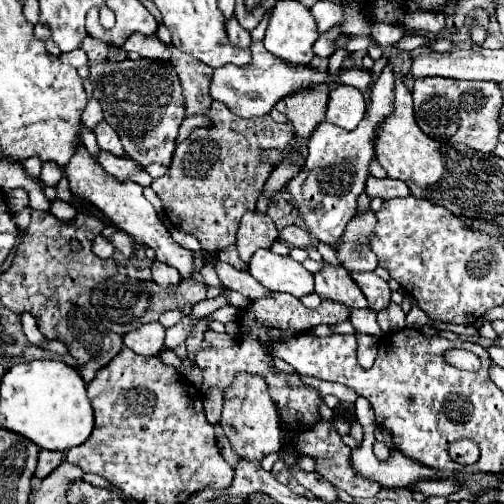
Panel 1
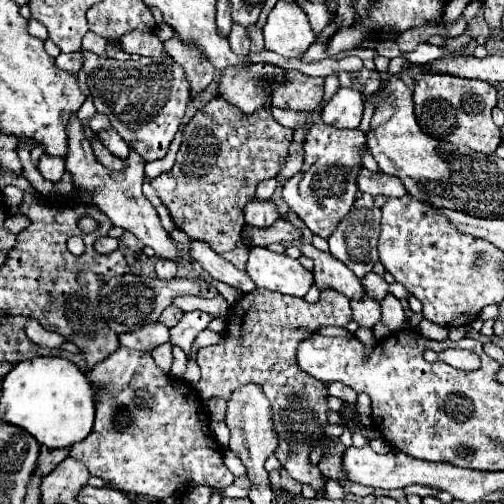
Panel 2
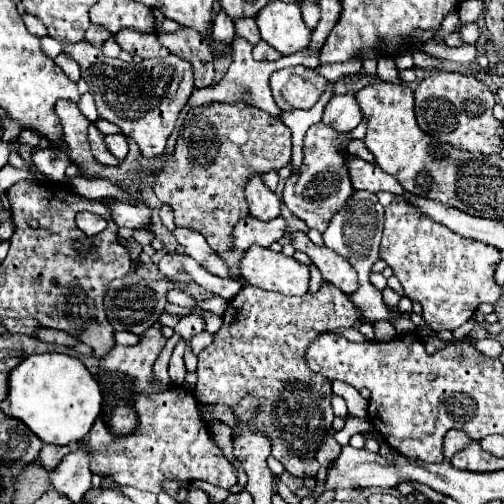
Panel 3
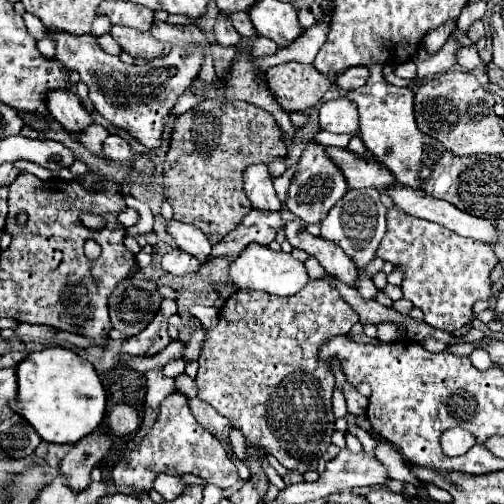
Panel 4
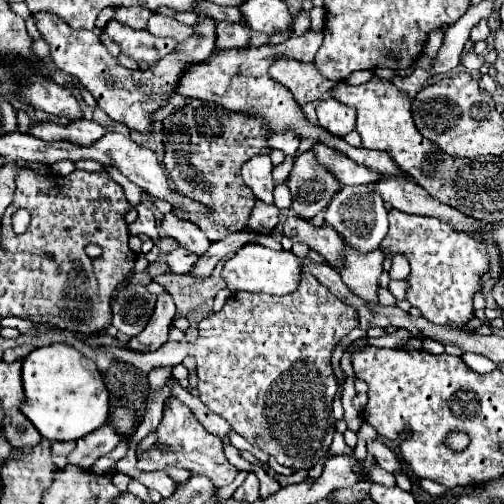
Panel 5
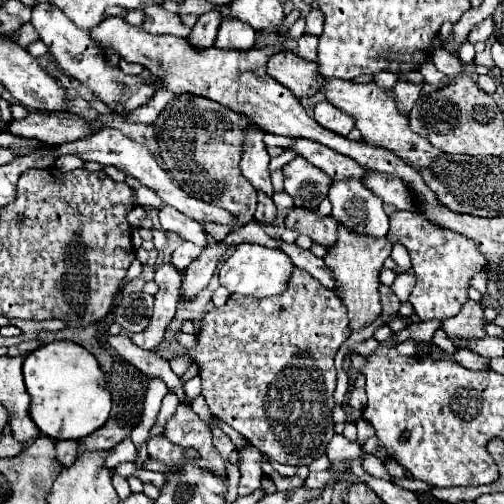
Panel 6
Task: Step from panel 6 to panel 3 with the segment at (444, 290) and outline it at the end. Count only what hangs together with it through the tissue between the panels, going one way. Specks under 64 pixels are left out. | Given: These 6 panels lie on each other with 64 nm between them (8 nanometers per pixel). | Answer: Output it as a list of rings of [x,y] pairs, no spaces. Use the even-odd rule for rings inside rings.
[[[400,196],[384,212],[380,258],[392,268],[406,296],[422,304],[422,316],[434,330],[454,330],[468,322],[480,304],[496,304],[502,296],[502,288],[494,278],[502,254],[494,246],[448,230]]]

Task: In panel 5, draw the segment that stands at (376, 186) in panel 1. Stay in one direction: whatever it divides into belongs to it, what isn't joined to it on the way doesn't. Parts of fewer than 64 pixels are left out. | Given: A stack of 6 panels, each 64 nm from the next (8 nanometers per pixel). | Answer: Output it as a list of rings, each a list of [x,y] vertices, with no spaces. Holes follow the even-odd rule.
[[[316,144],[316,146],[312,146],[312,150],[316,152],[316,158],[320,160],[320,164],[324,164],[328,170],[332,170],[332,174],[346,186],[358,186],[358,184],[368,186],[368,184],[376,184],[382,178],[380,172],[370,170],[370,168],[350,160],[336,148]]]

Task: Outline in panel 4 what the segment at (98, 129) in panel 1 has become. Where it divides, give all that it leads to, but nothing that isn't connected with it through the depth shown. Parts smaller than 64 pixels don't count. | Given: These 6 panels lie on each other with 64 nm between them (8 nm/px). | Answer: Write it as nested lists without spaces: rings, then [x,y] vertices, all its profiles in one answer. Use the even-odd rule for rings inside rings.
[[[109,134],[104,142],[104,156],[112,162],[124,162],[132,158],[132,150],[130,150],[130,144],[122,136]]]

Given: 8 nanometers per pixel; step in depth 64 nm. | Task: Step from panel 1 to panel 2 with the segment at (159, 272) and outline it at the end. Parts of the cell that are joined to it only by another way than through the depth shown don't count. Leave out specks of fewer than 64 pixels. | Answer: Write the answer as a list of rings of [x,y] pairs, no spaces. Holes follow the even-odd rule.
[[[158,260],[154,268],[156,268],[156,276],[160,280],[172,280],[178,274],[178,266],[172,264],[172,262],[168,262],[168,260]]]

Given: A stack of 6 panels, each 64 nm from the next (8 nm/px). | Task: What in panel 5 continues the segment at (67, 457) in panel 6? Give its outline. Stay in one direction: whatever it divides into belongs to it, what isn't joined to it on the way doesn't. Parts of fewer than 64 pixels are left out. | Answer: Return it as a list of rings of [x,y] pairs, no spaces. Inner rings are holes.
[[[52,444],[52,456],[58,458],[58,466],[66,466],[66,456],[76,444]]]

